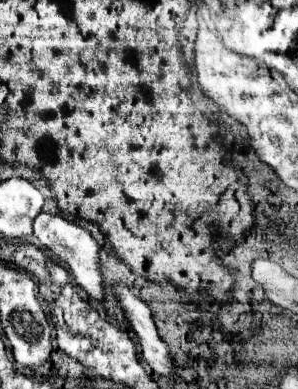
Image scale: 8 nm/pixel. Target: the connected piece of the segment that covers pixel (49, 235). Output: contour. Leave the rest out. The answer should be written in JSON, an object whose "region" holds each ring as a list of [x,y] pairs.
{"region":[[[39,213],[35,223],[33,223],[33,229],[35,229],[35,237],[53,253],[57,255],[59,259],[63,259],[63,263],[71,269],[71,273],[75,275],[75,281],[77,285],[81,285],[89,297],[93,299],[99,299],[103,301],[105,299],[105,277],[103,277],[103,263],[99,261],[99,243],[93,239],[93,235],[79,227],[79,225],[73,225],[69,223],[67,219],[59,217],[59,215],[49,215],[49,213]]]}

